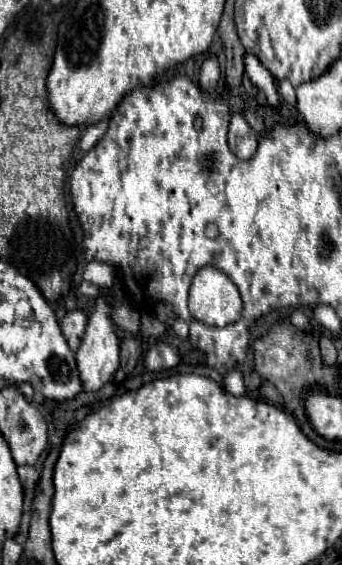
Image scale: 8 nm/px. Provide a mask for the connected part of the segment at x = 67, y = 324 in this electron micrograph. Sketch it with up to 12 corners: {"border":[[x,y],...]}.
{"border":[[71,310],[61,320],[61,330],[75,352],[87,326],[83,310]]}

